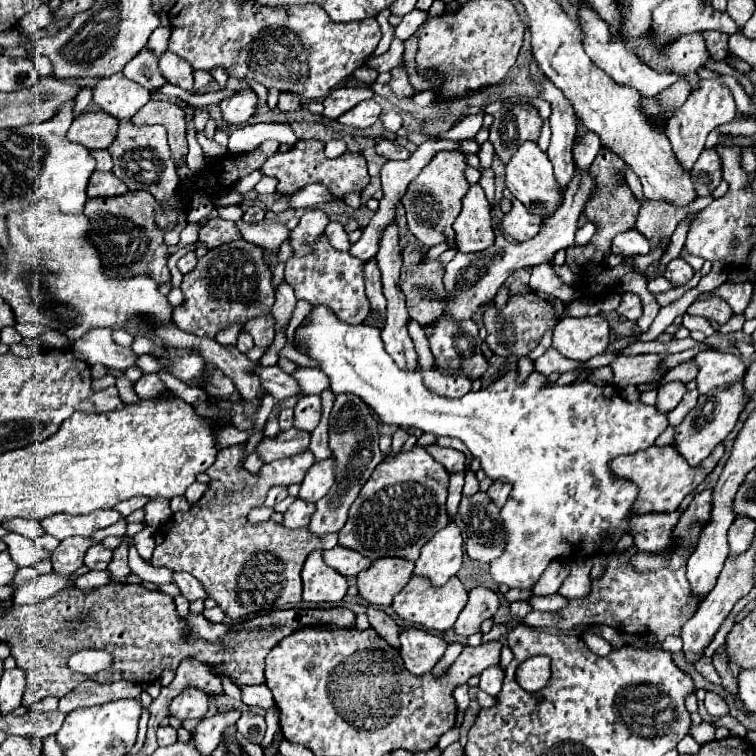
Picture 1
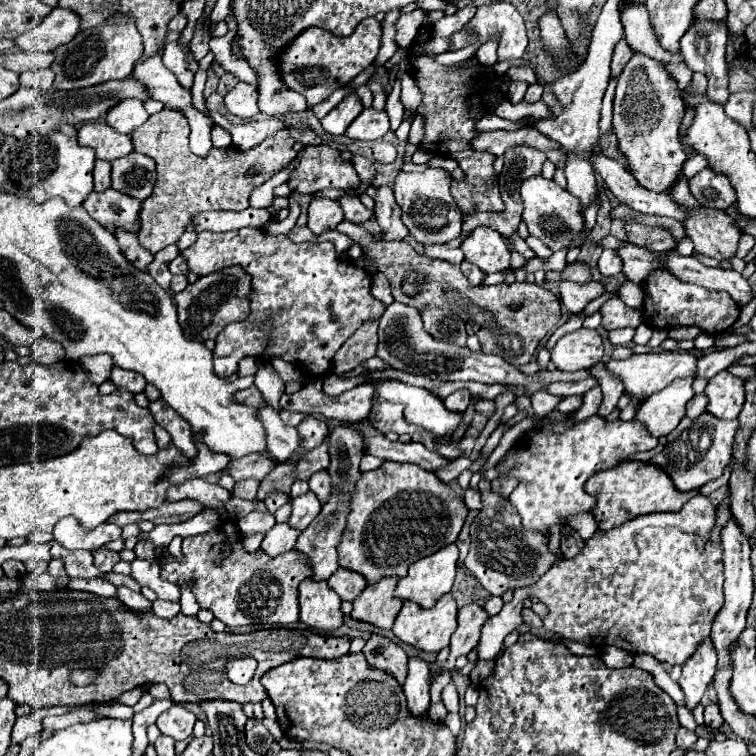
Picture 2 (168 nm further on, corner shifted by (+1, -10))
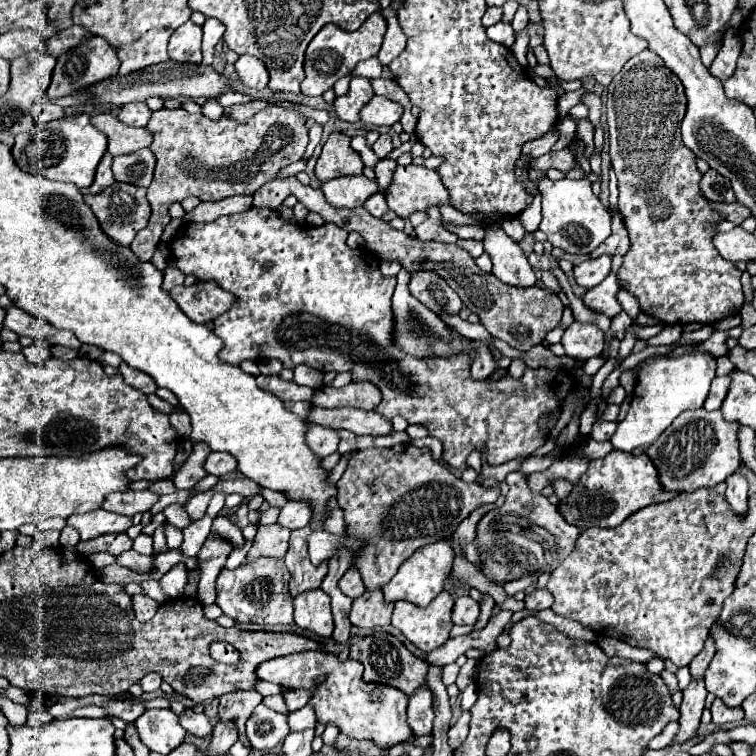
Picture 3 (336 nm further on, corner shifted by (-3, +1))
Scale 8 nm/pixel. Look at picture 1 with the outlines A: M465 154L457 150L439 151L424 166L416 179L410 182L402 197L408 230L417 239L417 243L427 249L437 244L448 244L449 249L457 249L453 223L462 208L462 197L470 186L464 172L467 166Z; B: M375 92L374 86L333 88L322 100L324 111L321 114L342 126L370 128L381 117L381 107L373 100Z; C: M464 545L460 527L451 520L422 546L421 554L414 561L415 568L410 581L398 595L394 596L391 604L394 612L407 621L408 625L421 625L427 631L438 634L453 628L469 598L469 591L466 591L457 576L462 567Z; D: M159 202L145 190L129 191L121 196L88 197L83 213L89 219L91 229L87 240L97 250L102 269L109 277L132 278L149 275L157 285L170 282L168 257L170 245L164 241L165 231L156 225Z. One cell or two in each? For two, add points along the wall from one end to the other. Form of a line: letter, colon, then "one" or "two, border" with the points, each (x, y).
A: one
B: two, border (372, 99), (363, 99), (336, 119)
C: two, border (413, 574), (425, 576), (433, 585), (442, 585), (451, 576), (456, 575)
D: one

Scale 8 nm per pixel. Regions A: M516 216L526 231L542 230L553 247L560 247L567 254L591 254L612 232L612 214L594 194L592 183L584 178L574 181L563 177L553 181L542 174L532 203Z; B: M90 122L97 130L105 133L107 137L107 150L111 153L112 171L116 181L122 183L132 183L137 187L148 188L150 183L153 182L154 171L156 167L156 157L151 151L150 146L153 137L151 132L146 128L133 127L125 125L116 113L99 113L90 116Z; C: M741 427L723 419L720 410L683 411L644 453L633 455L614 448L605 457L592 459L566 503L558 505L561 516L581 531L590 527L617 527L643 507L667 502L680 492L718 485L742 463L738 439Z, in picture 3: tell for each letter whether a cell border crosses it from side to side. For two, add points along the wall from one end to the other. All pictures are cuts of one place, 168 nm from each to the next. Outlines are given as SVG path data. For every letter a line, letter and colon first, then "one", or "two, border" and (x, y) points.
A: two, border (536, 193), (539, 195), (541, 204), (539, 228)
B: two, border (149, 147), (145, 146), (113, 157)
C: two, border (644, 453), (654, 464), (660, 484), (667, 490), (679, 492)

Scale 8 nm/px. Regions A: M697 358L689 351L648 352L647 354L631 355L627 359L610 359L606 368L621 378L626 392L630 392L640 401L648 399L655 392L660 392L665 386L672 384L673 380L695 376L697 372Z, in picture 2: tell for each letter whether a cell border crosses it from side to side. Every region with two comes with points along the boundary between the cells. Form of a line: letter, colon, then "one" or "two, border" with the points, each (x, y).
A: one

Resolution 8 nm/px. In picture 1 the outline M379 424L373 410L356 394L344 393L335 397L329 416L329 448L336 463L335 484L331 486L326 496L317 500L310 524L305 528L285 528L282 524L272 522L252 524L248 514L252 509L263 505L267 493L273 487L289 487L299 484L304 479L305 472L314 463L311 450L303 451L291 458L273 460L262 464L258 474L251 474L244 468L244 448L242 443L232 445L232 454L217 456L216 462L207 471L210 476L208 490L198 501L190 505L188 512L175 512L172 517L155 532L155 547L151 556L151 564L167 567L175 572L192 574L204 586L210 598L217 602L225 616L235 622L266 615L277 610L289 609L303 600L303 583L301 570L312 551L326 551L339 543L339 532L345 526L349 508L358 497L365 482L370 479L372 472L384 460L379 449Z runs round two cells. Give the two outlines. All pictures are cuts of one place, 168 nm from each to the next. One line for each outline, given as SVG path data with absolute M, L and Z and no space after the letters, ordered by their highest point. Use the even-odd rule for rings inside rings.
M344 393L335 397L329 416L329 448L335 459L337 477L328 494L315 502L315 511L307 526L310 533L321 537L327 533L339 533L345 526L354 499L358 497L360 489L370 479L376 466L385 458L378 447L379 424L373 410L356 394Z
M242 443L232 445L232 454L217 456L216 462L207 471L210 476L208 490L204 492L198 501L190 505L188 512L175 512L172 517L155 532L155 547L151 556L151 564L154 566L167 567L175 572L192 574L204 586L210 598L217 602L224 611L225 616L235 622L266 615L277 610L289 609L303 600L303 583L301 570L306 559L312 551L326 551L334 548L339 543L339 533L327 533L321 537L310 533L305 528L285 528L282 524L272 522L252 524L248 520L248 514L252 509L263 505L267 493L273 487L289 487L299 484L304 479L305 472L314 463L311 450L303 451L291 458L273 460L262 464L258 474L251 474L244 468L244 448Z

